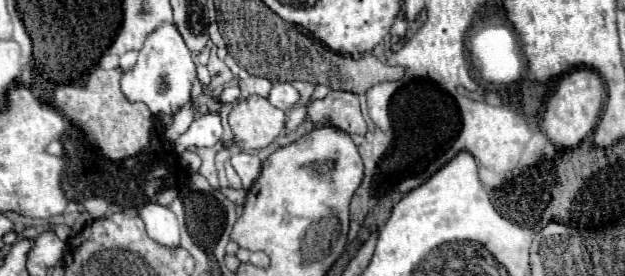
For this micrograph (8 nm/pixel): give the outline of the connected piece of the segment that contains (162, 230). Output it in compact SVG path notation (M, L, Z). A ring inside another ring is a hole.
M147 202L141 210L139 210L141 220L145 222L147 234L163 244L163 246L179 246L179 226L177 226L177 218L175 214L157 204L157 202Z

